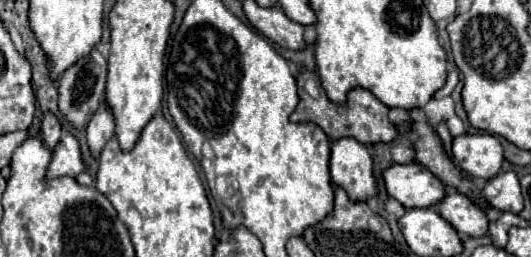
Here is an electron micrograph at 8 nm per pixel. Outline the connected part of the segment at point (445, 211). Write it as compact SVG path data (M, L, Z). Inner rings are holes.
M446 194L436 204L440 216L450 222L458 234L484 236L488 232L488 216L470 198L462 194Z

